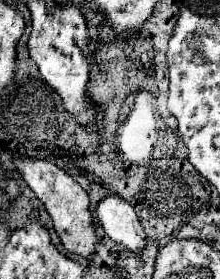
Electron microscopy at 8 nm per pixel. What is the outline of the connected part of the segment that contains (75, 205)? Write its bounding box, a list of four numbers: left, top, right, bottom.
[16,159,96,259]

